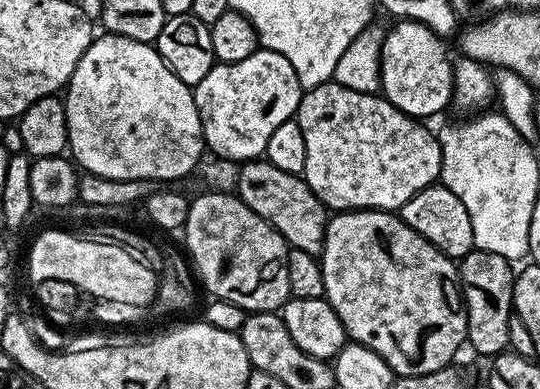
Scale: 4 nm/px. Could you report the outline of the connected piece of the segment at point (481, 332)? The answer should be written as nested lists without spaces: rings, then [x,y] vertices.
[[[474,248],[458,262],[459,284],[463,305],[467,309],[467,341],[487,359],[504,352],[509,346],[509,317],[513,310],[513,283],[515,273],[512,262],[501,255]]]

